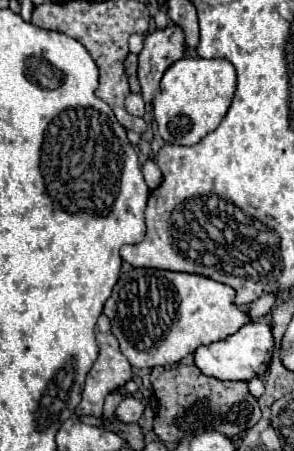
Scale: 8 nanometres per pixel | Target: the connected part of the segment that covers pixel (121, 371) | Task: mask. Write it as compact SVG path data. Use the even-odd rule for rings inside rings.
M101 314L99 320L97 320L95 336L97 336L97 344L99 344L99 358L97 358L97 362L93 364L93 368L87 374L87 382L85 382L85 388L83 388L83 398L81 398L79 406L75 408L75 414L77 416L97 416L97 418L101 418L103 402L105 402L107 394L115 392L117 388L121 388L125 382L131 380L131 364L121 354L119 342L111 334L111 322L109 322L109 318L105 314Z

